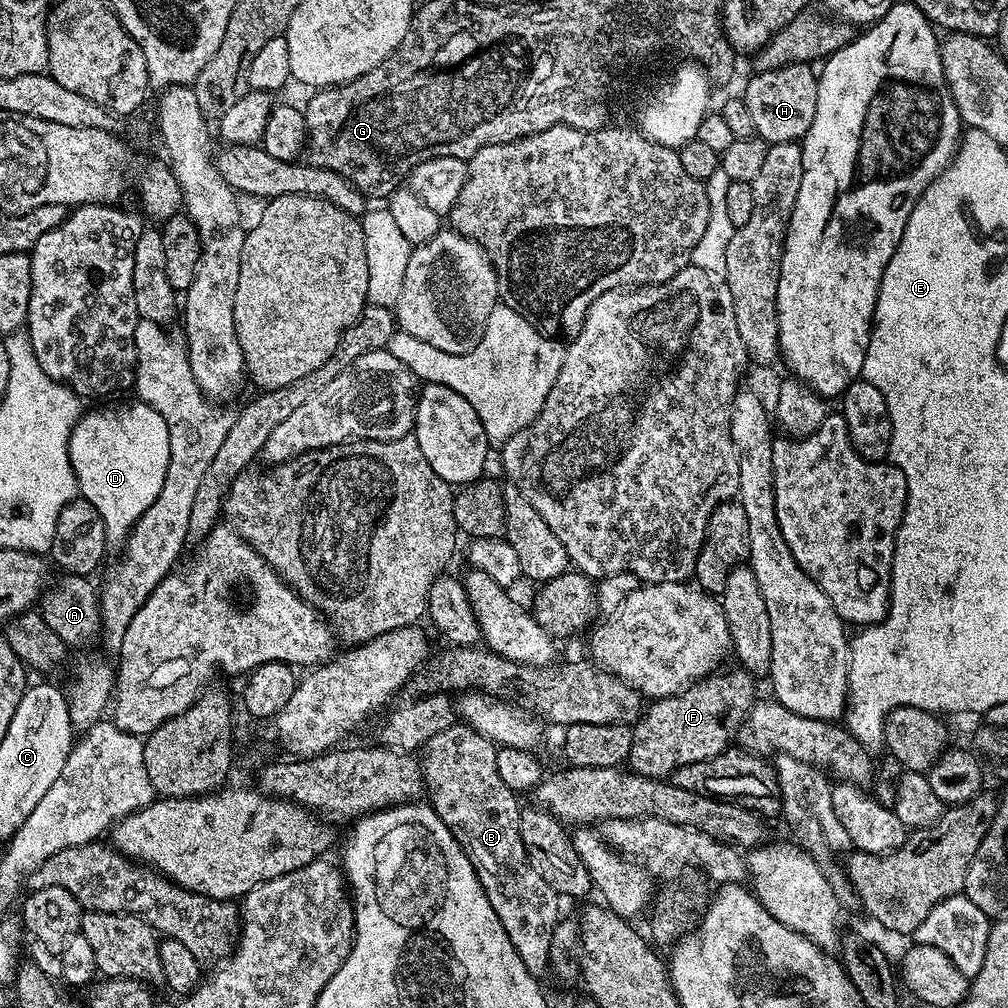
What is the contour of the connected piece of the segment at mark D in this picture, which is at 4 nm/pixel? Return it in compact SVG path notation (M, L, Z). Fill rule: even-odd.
M136 398L133 404L116 404L113 408L96 408L93 412L85 411L80 421L74 426L68 443L70 466L76 475L79 495L98 510L104 523L109 545L123 545L132 533L132 527L142 518L142 514L158 498L166 470L170 466L170 446L172 435L166 426L166 418L158 414L149 404Z

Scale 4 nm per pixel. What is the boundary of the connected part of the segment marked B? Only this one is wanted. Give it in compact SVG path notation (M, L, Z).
M453 723L452 727L434 734L434 738L430 738L430 742L424 745L424 780L429 795L432 794L432 809L436 811L438 818L442 818L442 822L446 822L450 834L454 834L456 841L464 847L464 853L476 865L476 879L484 887L490 906L494 906L494 914L498 914L498 922L502 922L510 942L514 942L518 958L522 958L528 973L537 978L544 978L550 972L550 940L554 938L554 926L562 918L562 900L528 860L526 846L522 846L522 834L518 834L518 818L522 804L521 801L516 801L519 800L517 793L513 792L510 786L506 786L506 782L502 782L502 777L498 775L496 750L497 745L468 727L467 723Z

